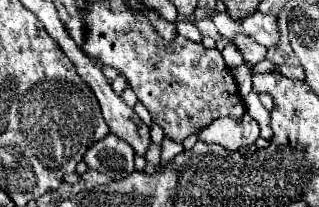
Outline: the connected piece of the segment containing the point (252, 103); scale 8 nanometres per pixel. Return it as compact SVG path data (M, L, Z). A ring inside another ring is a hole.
M252 90L248 96L244 96L244 98L242 98L242 102L244 102L244 110L246 110L254 120L258 120L258 122L260 122L262 136L264 136L266 140L270 140L270 138L272 138L272 130L270 130L270 126L268 126L270 114L268 114L268 110L260 104L258 94Z

